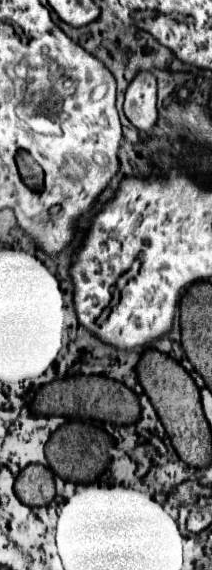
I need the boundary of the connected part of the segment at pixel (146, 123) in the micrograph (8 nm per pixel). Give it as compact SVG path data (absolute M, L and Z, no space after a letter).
M138 71L134 81L126 89L124 113L130 119L130 123L142 133L150 133L158 119L156 91L158 81L150 71Z

